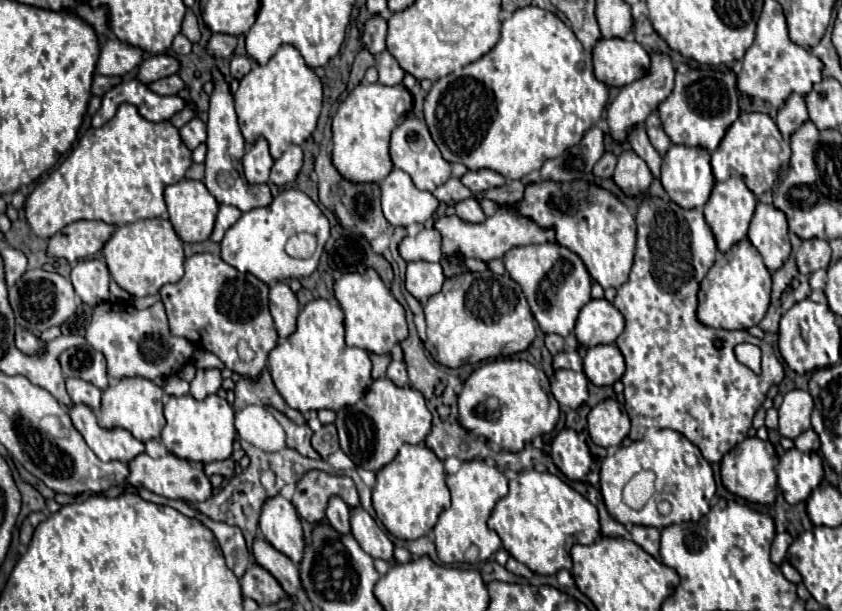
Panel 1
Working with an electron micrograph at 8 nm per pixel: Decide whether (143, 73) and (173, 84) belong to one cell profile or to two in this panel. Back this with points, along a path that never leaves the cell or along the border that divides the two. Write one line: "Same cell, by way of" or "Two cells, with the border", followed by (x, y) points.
Two cells, with the border (148, 85), (153, 84), (153, 82), (157, 82), (157, 80), (162, 80), (167, 76), (172, 76), (173, 74), (178, 73)

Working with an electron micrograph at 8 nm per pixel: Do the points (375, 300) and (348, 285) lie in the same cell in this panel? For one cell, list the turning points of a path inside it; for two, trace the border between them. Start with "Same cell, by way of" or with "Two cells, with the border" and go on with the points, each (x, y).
Same cell, by way of (357, 282)

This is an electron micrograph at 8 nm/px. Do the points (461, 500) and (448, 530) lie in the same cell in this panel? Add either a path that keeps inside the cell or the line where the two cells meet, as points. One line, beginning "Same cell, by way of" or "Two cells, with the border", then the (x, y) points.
Same cell, by way of (465, 518)

